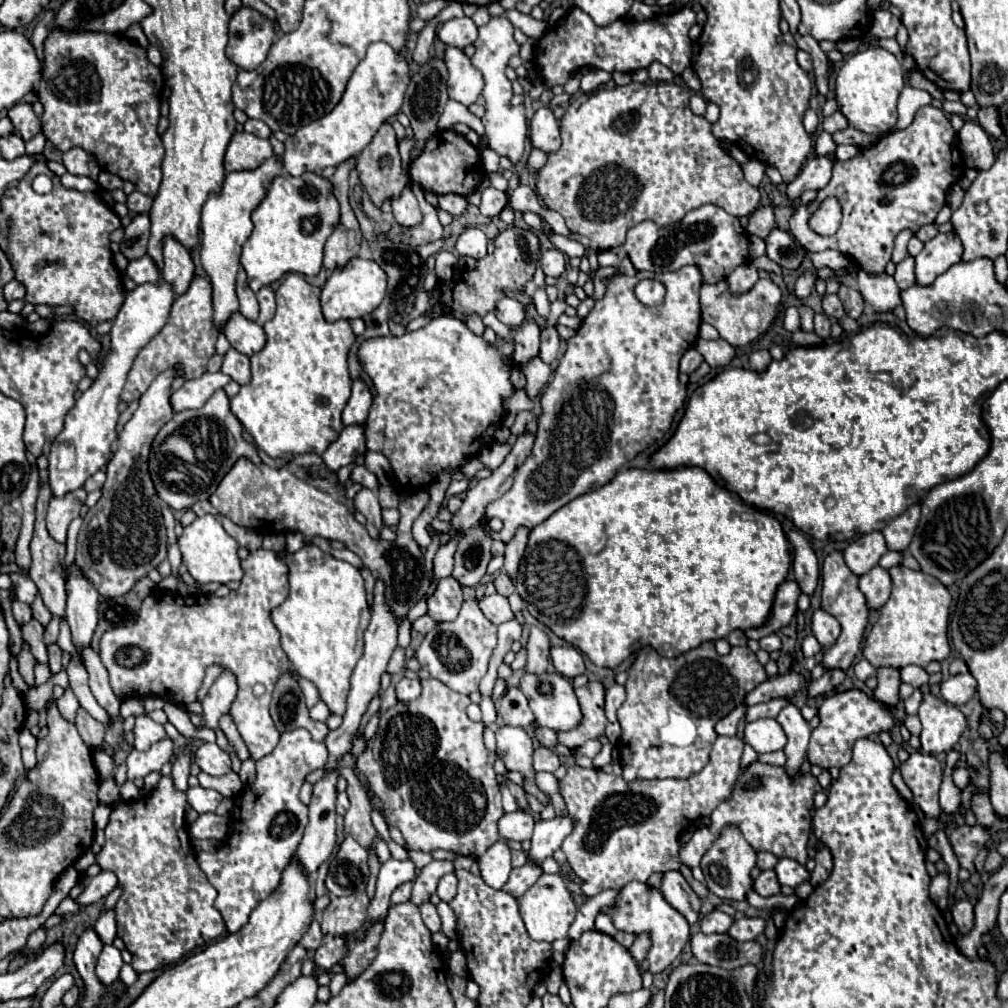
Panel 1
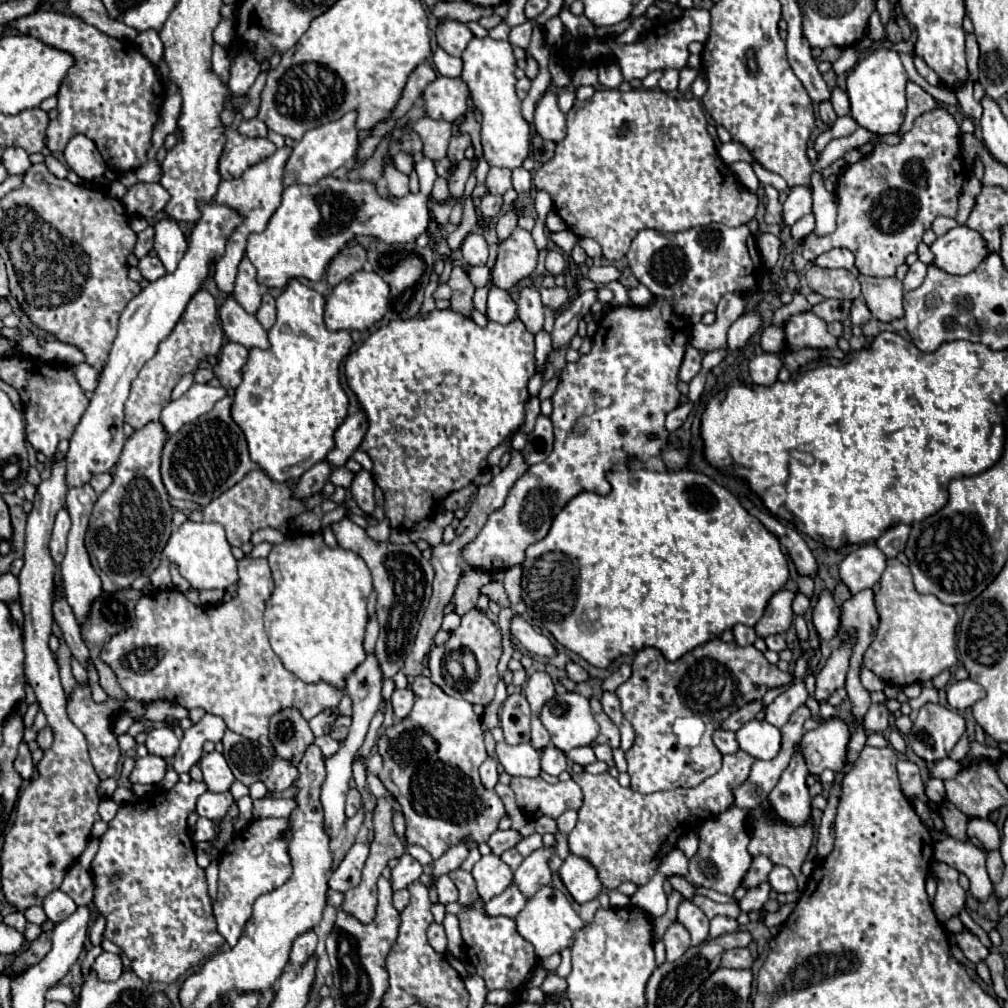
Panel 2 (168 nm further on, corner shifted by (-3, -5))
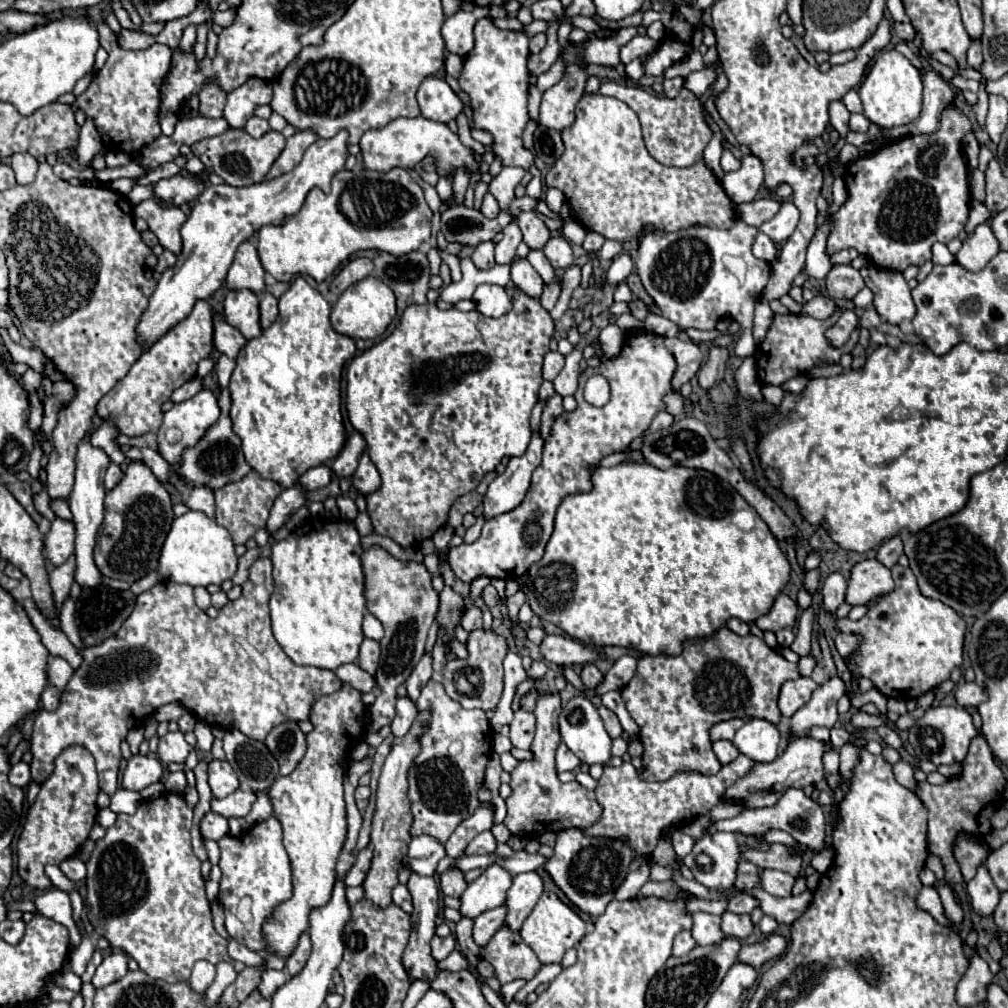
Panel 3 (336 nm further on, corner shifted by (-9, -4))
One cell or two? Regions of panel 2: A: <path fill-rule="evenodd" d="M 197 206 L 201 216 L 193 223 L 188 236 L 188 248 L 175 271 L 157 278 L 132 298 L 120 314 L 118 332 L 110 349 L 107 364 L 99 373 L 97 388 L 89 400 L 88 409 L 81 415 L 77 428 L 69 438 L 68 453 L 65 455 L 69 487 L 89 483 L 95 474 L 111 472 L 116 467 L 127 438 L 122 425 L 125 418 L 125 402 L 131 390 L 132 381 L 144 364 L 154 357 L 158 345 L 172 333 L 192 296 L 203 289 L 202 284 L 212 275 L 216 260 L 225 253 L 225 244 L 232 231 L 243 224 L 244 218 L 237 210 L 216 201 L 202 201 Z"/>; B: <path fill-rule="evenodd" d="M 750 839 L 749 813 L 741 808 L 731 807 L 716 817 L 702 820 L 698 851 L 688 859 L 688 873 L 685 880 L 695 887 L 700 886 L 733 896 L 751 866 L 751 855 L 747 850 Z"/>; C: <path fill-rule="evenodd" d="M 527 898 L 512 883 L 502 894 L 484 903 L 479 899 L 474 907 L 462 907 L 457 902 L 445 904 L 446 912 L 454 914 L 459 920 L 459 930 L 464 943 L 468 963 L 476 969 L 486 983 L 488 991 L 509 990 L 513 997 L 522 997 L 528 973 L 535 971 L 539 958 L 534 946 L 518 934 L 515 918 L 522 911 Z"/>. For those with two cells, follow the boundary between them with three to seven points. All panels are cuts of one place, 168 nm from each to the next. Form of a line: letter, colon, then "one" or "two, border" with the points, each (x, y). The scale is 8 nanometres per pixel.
A: one
B: one
C: two, border (484, 903), (483, 910), (488, 915), (506, 915), (514, 919)

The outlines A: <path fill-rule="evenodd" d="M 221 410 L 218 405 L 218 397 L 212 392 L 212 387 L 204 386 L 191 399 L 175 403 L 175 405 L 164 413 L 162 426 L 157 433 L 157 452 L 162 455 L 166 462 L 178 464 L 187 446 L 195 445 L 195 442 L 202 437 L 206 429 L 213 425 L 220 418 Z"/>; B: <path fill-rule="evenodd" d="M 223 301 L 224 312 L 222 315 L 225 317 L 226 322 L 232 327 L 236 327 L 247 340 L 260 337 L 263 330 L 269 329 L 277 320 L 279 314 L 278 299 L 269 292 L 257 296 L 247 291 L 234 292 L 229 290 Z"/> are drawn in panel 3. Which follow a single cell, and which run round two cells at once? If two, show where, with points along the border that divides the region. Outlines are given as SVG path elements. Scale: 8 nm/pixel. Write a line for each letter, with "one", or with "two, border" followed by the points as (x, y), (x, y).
A: one
B: two, border (259, 296), (259, 324), (263, 329)

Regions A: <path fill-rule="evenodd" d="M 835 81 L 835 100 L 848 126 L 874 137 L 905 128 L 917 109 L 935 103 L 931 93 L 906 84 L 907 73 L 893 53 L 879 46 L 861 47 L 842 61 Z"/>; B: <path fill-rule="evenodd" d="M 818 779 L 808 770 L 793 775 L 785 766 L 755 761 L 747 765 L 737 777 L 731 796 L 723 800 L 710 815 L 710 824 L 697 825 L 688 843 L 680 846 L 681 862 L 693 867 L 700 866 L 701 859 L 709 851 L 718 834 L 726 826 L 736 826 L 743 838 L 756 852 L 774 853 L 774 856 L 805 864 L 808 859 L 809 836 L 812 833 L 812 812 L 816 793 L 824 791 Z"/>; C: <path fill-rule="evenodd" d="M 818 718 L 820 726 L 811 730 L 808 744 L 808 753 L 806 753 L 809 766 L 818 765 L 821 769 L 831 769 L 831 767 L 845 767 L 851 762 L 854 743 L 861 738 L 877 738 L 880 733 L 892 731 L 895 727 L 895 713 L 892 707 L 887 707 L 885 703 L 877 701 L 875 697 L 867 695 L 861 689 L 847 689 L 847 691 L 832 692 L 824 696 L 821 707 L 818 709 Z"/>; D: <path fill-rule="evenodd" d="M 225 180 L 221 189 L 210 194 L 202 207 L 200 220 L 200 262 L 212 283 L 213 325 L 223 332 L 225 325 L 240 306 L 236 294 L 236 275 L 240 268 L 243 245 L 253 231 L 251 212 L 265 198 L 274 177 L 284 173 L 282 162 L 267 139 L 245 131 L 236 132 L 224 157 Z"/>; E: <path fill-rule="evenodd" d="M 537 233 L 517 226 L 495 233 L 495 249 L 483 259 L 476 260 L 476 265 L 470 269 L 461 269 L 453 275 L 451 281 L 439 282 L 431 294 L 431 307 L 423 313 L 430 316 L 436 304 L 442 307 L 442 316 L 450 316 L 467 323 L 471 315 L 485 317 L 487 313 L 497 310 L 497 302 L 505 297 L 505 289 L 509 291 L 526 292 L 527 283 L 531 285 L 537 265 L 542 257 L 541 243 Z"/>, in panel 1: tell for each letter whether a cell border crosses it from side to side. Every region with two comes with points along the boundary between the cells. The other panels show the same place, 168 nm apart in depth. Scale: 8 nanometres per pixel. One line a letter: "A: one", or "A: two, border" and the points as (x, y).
A: two, border (905, 83), (897, 99), (897, 118), (894, 129)
B: one
C: one
D: two, border (274, 154), (254, 169), (235, 170), (226, 173)
E: one

